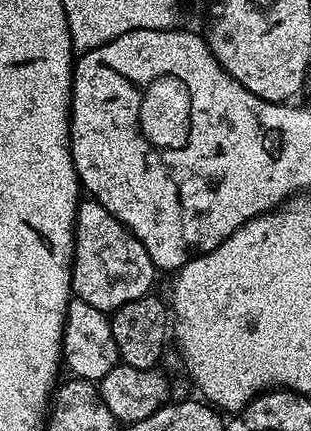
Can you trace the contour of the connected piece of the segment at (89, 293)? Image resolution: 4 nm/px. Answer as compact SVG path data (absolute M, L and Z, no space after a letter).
M85 200L77 207L77 220L73 228L73 284L72 293L93 308L104 312L118 310L123 304L131 304L131 300L139 300L150 293L153 286L155 267L151 256L147 256L147 248L131 231L107 208L92 200Z

